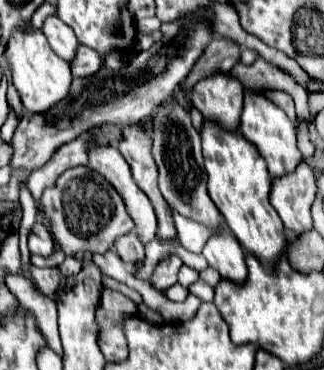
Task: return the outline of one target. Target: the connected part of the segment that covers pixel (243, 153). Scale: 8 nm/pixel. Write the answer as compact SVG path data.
M207 119L203 121L199 135L203 145L205 171L209 175L209 197L221 211L241 247L247 253L253 253L261 263L273 263L285 251L287 235L279 215L275 215L275 209L269 203L271 177L265 167L265 159L259 155L257 147L249 143L241 133L225 131Z

